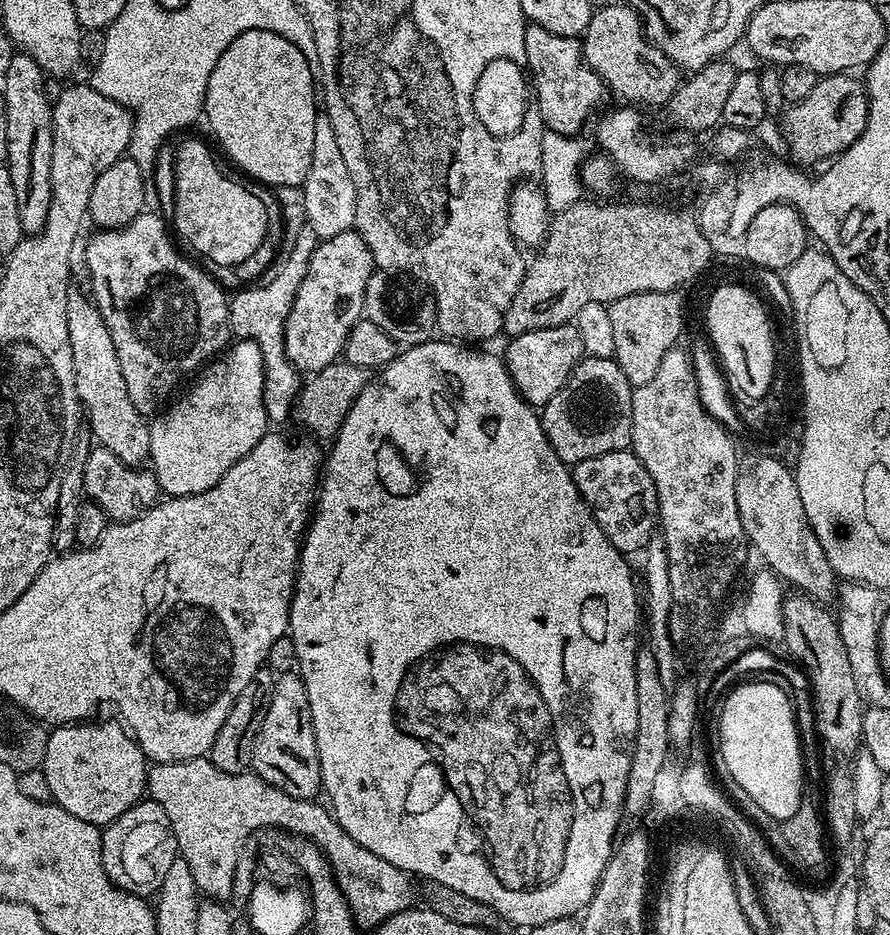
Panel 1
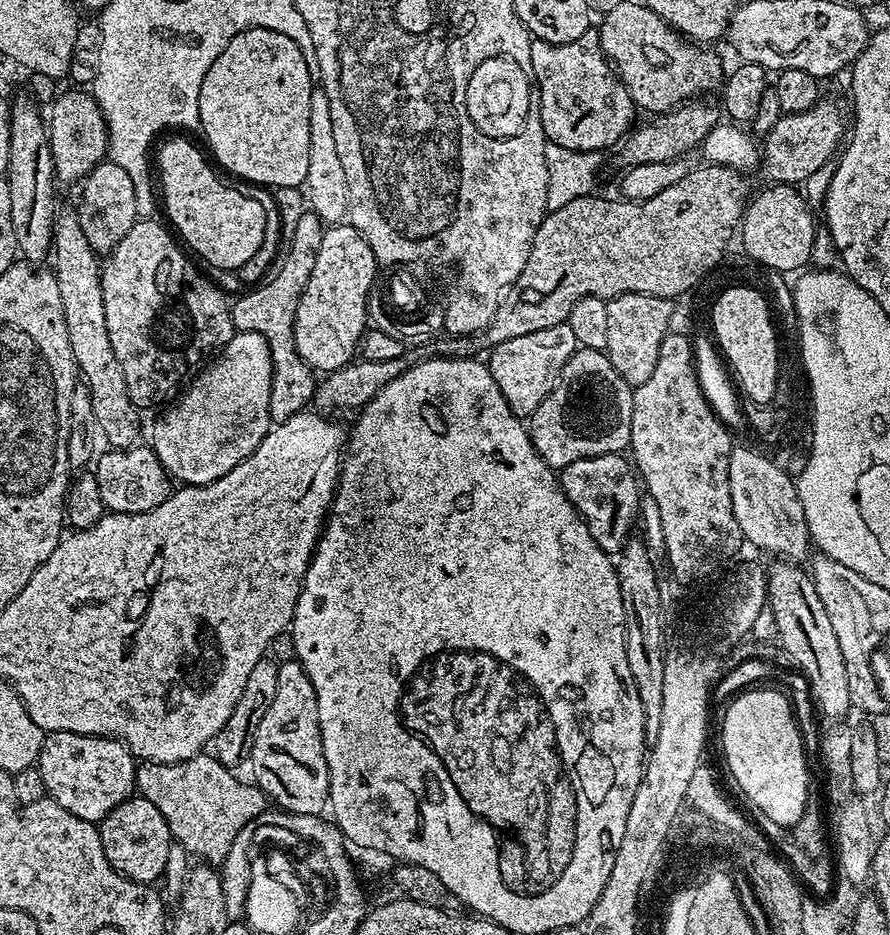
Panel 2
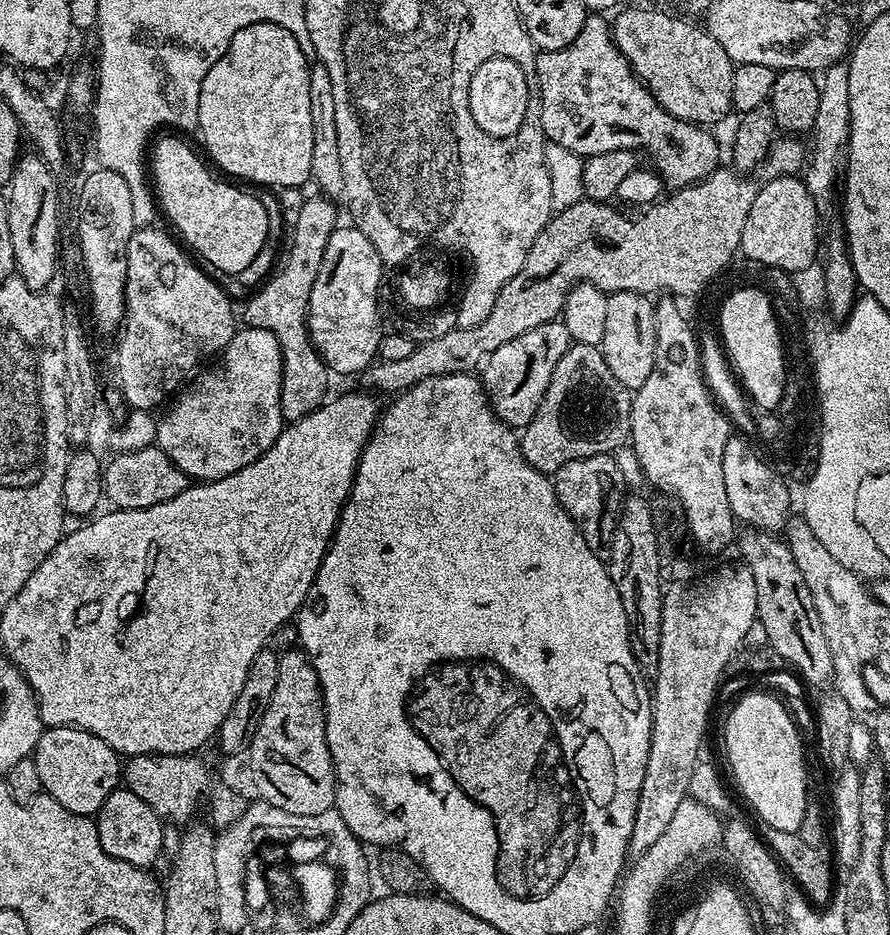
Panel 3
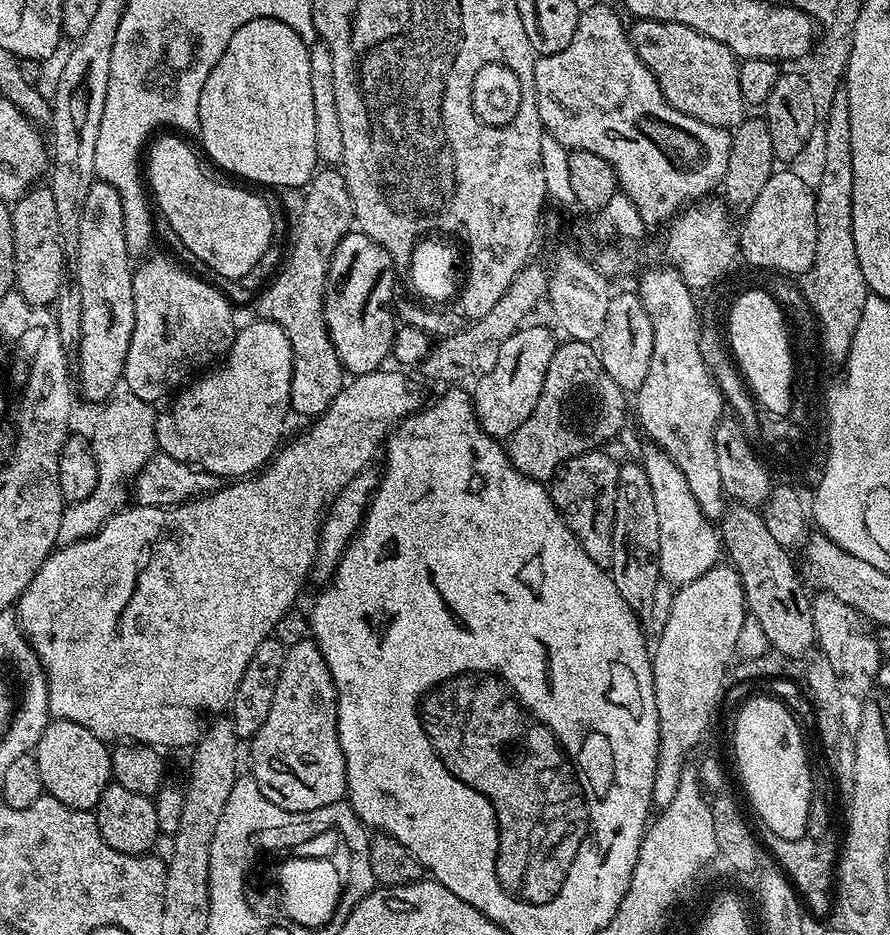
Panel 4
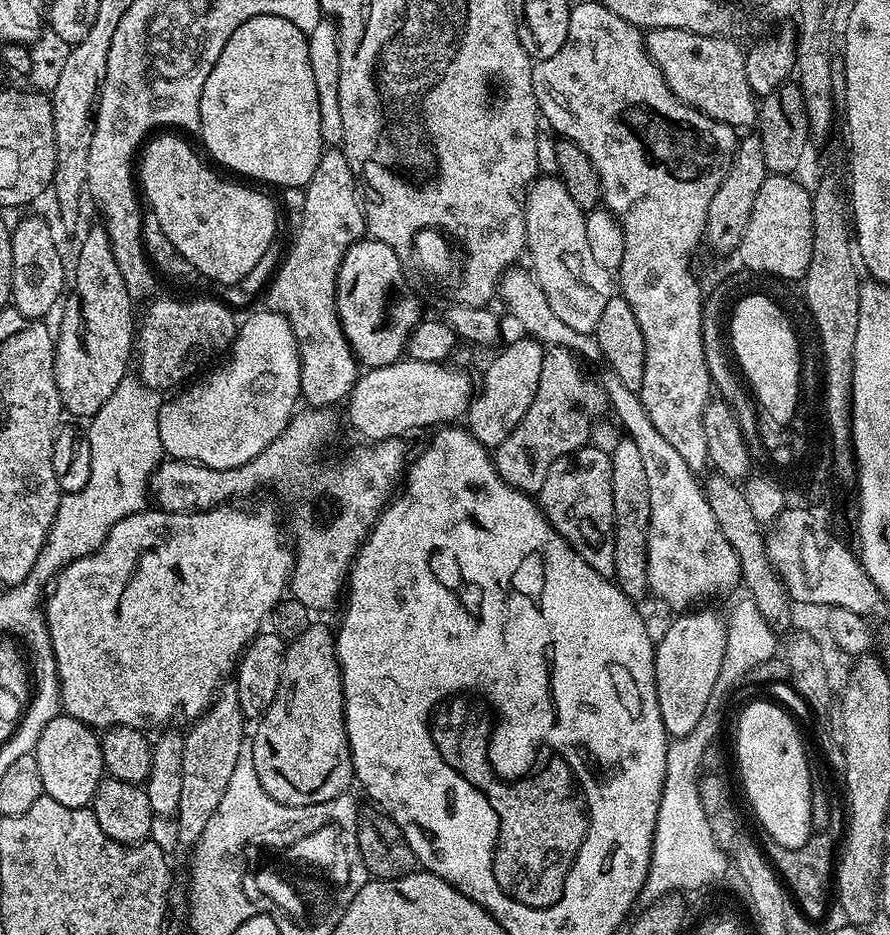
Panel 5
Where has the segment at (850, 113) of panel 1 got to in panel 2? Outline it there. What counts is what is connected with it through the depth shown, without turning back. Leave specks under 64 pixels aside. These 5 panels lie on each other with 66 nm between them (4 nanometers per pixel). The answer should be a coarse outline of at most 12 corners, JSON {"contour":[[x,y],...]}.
{"contour":[[818,102],[780,115],[762,169],[803,185],[837,155],[844,112]]}

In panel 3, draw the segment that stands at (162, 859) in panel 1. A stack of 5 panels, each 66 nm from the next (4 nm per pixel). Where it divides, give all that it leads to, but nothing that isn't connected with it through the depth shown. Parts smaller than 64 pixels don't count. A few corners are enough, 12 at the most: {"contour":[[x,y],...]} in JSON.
{"contour":[[115,788],[96,811],[110,858],[153,867],[165,821]]}

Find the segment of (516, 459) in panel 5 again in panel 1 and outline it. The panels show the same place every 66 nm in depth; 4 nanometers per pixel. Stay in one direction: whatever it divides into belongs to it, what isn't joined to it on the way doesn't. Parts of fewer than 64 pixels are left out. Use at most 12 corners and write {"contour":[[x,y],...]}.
{"contour":[[585,355],[542,406],[565,464],[632,447],[632,389]]}

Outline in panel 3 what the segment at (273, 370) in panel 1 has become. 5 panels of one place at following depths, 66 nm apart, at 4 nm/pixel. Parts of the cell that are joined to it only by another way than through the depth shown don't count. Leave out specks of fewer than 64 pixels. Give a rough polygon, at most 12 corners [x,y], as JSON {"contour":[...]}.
{"contour":[[315,194],[292,245],[247,297],[242,320],[282,350],[280,409],[300,420],[325,403],[330,373],[308,338],[308,303],[338,226]]}

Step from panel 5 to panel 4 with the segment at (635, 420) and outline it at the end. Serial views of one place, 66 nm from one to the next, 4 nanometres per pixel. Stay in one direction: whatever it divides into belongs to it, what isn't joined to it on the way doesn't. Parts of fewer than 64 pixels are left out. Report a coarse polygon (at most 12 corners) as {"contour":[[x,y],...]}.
{"contour":[[640,463],[657,510],[657,560],[681,586],[719,565],[723,541],[677,464]]}

